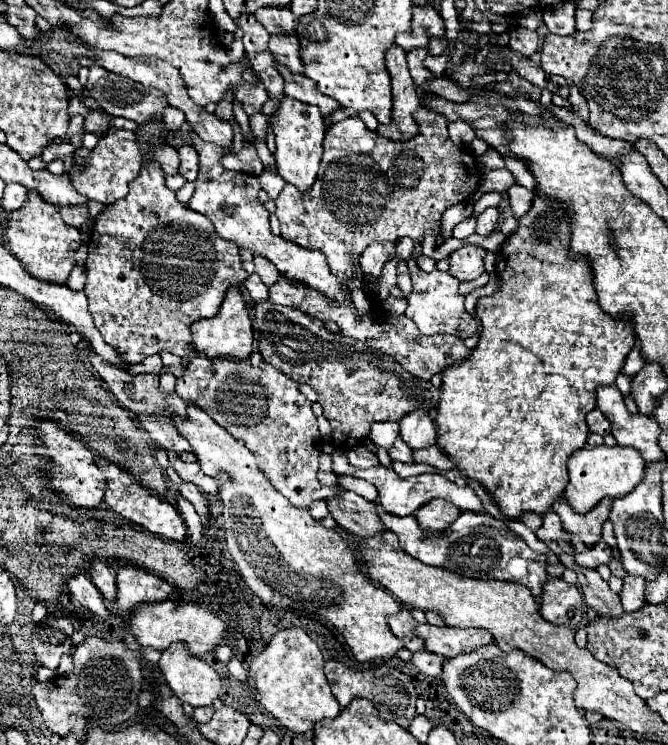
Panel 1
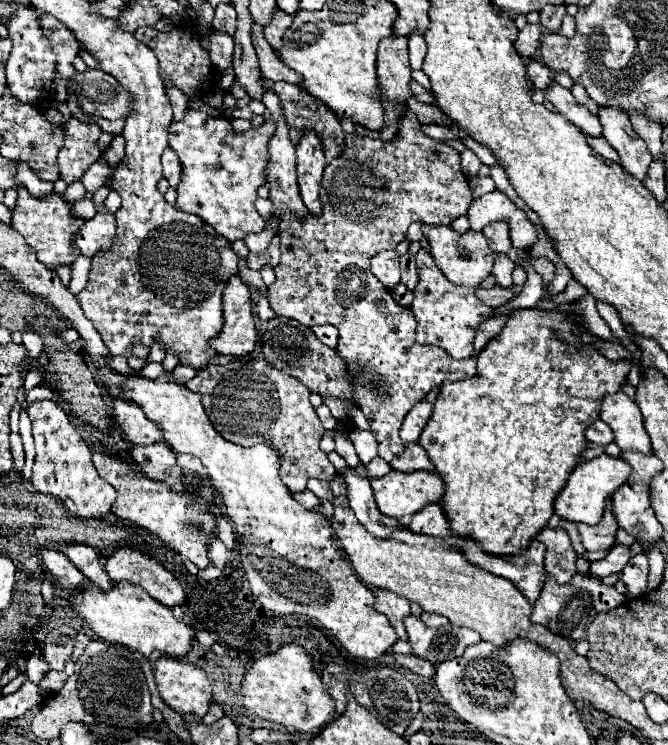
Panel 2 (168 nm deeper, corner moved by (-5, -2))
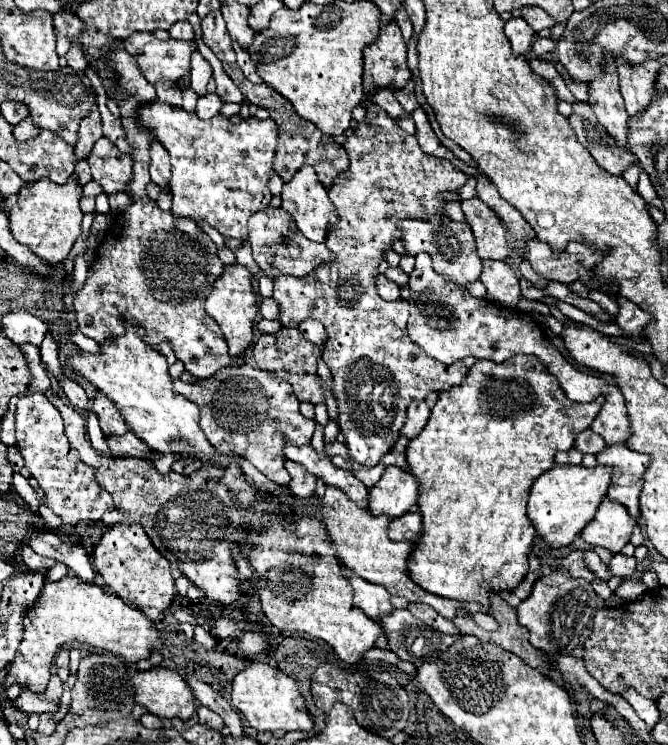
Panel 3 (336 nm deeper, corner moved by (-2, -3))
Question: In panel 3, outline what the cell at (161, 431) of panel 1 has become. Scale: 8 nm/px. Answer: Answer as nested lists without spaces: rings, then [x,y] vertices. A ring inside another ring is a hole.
[[[97,394],[97,398],[93,398],[93,410],[99,416],[101,430],[105,436],[121,436],[131,430],[119,408],[109,398],[105,398],[105,394]]]

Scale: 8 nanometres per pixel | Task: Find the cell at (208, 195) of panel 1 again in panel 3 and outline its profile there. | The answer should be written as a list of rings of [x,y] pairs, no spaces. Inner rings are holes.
[[[153,102],[141,110],[141,122],[153,126],[157,140],[171,156],[171,182],[173,196],[171,214],[175,218],[193,218],[207,222],[225,238],[247,238],[247,214],[255,208],[269,206],[269,178],[275,174],[273,160],[279,140],[277,124],[267,120],[243,120],[231,124],[225,116],[203,120],[197,112],[185,112],[169,102]]]

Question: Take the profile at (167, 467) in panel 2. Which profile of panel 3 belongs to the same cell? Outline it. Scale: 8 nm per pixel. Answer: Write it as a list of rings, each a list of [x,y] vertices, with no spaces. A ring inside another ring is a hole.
[[[127,432],[121,438],[107,438],[107,444],[109,444],[109,450],[111,450],[113,456],[121,456],[121,458],[141,458],[141,460],[151,462],[151,454],[153,452],[133,432]]]

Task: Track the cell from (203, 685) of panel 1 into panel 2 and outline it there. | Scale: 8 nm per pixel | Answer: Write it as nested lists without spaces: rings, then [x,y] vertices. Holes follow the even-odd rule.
[[[160,657],[154,663],[154,681],[162,701],[176,713],[198,717],[208,713],[212,703],[212,687],[200,667]]]

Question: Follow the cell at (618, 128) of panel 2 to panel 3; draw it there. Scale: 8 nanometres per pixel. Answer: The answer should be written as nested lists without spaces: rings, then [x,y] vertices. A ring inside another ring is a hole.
[[[609,70],[605,78],[599,78],[597,82],[589,84],[589,104],[599,124],[605,126],[605,130],[615,138],[615,144],[629,150],[627,148],[629,132],[631,132],[627,124],[629,114],[625,114],[625,106],[617,82],[617,70]]]

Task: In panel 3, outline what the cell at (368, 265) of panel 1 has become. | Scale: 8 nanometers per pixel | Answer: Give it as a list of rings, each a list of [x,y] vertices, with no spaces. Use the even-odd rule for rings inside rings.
[[[379,274],[377,276],[377,292],[383,300],[397,300],[401,294],[399,294],[399,286],[395,282],[391,282],[385,274]]]

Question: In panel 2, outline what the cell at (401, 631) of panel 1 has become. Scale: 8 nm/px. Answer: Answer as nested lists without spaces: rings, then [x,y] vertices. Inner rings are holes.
[[[376,589],[376,591],[378,593],[376,593],[376,605],[374,605],[374,609],[380,611],[380,613],[384,613],[388,617],[388,621],[392,623],[392,627],[396,629],[398,637],[402,641],[406,641],[408,637],[406,637],[406,629],[402,625],[402,617],[410,615],[408,601],[402,599],[402,597],[398,597],[392,591],[386,591],[386,589]]]

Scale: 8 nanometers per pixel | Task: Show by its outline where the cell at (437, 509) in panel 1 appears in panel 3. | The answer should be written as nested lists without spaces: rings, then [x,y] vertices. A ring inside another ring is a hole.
[[[419,512],[403,514],[401,518],[395,518],[389,526],[389,538],[391,540],[409,540],[415,542],[423,534],[423,520]]]

